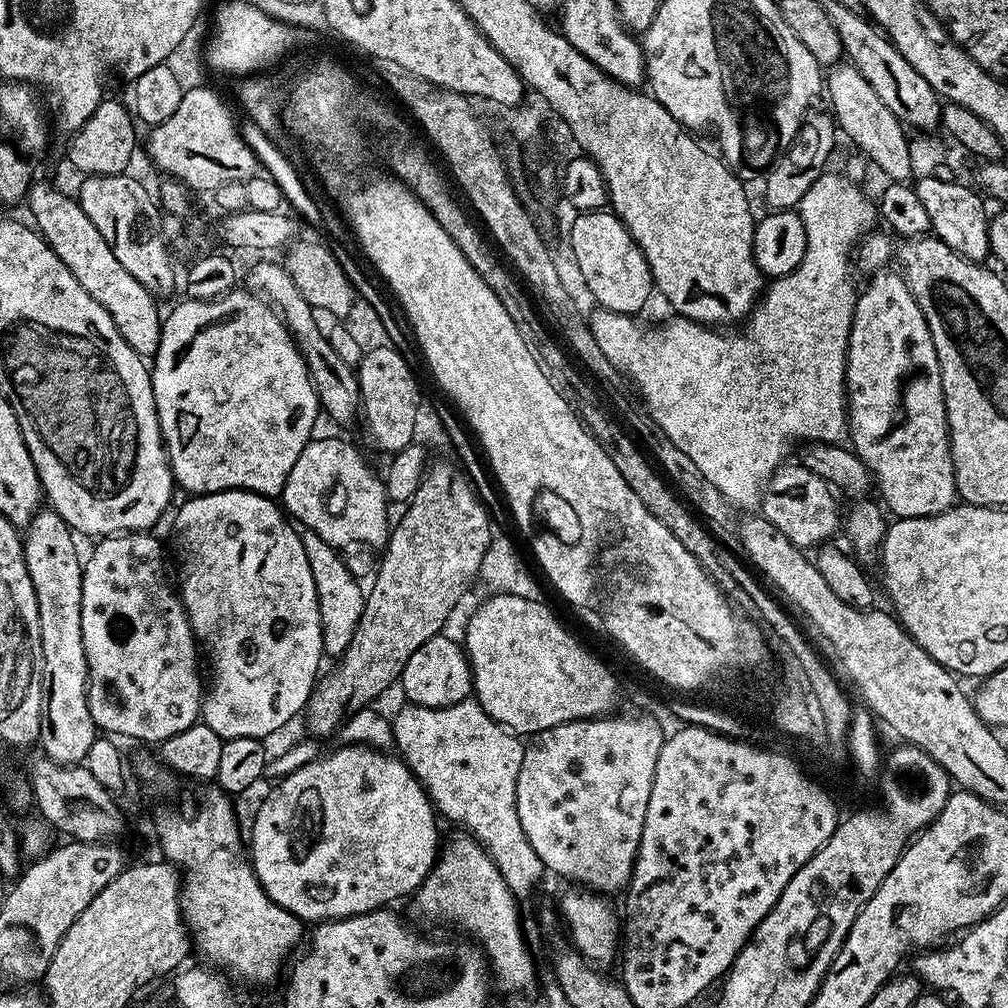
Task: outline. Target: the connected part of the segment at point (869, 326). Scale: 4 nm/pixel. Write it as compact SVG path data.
M876 270L871 273L872 281L863 289L859 289L852 325L848 335L848 357L846 358L846 370L844 371L844 390L846 393L846 407L848 409L847 431L852 432L851 447L857 456L860 457L868 471L872 473L875 487L880 487L879 499L883 507L893 517L905 520L906 518L918 518L919 516L937 516L947 512L949 508L957 503L958 493L956 491L956 475L954 466L950 462L950 446L948 445L948 415L944 405L944 391L942 390L942 374L938 366L938 354L934 350L934 338L930 334L930 326L914 298L914 294L908 289L903 275L899 271L888 272L889 270Z

